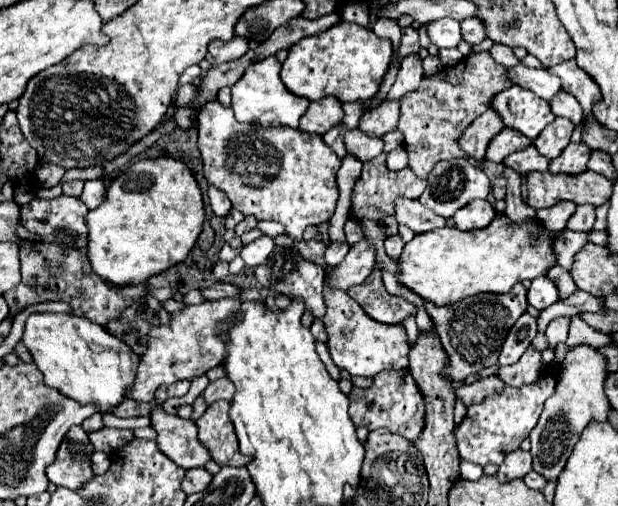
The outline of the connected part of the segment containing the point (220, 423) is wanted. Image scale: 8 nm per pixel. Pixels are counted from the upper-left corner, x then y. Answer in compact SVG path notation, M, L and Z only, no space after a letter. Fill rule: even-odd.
M215 402L195 424L199 428L199 442L203 442L211 460L219 466L245 466L251 460L239 452L239 442L229 420L229 402Z

